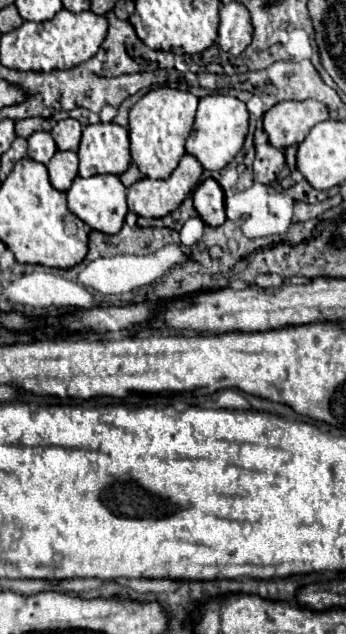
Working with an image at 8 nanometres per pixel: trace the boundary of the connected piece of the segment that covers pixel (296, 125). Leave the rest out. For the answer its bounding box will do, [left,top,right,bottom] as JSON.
[264,100,328,150]

